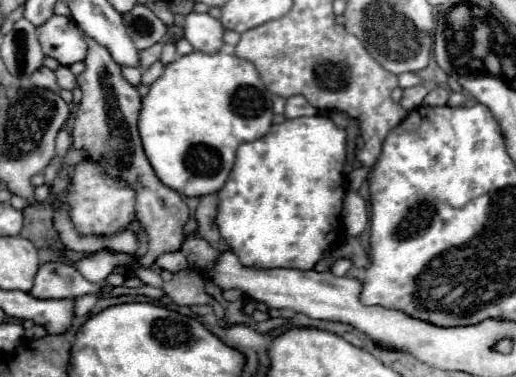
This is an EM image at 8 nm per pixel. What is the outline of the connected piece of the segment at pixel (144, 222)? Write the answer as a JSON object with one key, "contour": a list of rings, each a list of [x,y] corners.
{"contour":[[[92,39],[88,41],[86,71],[78,75],[78,85],[82,89],[82,101],[76,111],[72,139],[76,149],[86,149],[88,157],[100,161],[110,177],[124,177],[136,191],[136,219],[148,231],[148,245],[152,249],[152,259],[162,253],[178,251],[184,241],[182,227],[190,219],[188,205],[180,193],[166,187],[150,167],[140,135],[138,135],[138,115],[140,115],[140,95],[138,89],[122,77],[122,67],[110,57],[108,49]]]}

